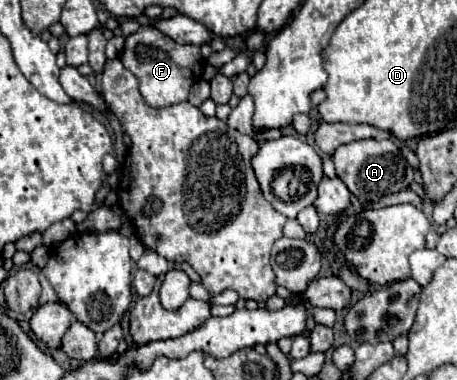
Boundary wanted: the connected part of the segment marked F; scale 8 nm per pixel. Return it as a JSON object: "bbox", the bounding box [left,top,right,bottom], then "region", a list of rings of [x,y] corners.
{"bbox":[120,27,204,107],"region":[[[140,27],[136,33],[126,37],[120,61],[140,83],[140,93],[150,107],[166,107],[188,99],[188,91],[202,79],[204,59],[198,45],[180,45],[168,39],[154,27]]]}

